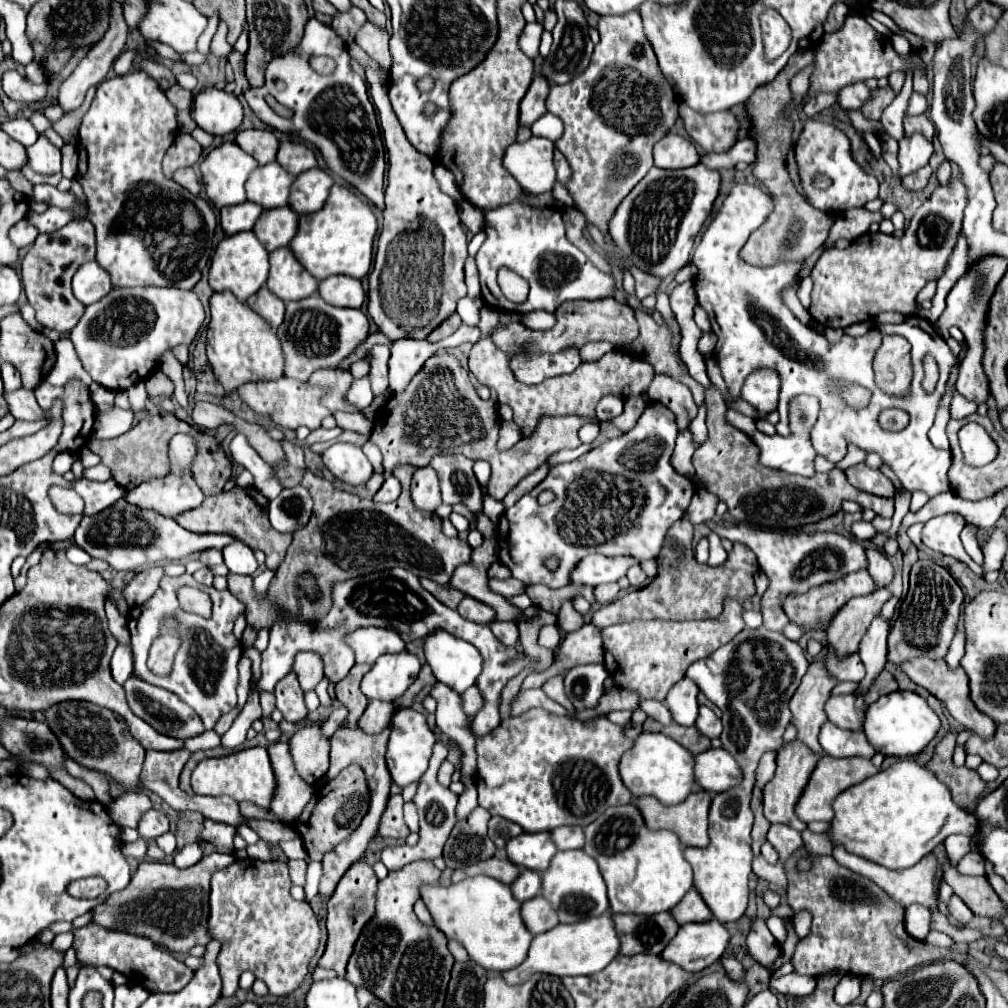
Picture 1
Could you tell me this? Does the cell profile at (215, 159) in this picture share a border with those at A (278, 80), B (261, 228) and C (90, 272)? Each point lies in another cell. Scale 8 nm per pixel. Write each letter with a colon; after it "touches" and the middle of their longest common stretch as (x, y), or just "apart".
A: apart
B: apart
C: apart

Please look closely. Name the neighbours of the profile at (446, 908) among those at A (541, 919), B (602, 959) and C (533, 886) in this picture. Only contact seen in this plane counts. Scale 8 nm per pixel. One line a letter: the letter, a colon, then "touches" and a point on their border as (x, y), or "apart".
A: touches (524, 922)
B: touches (524, 958)
C: touches (513, 895)

